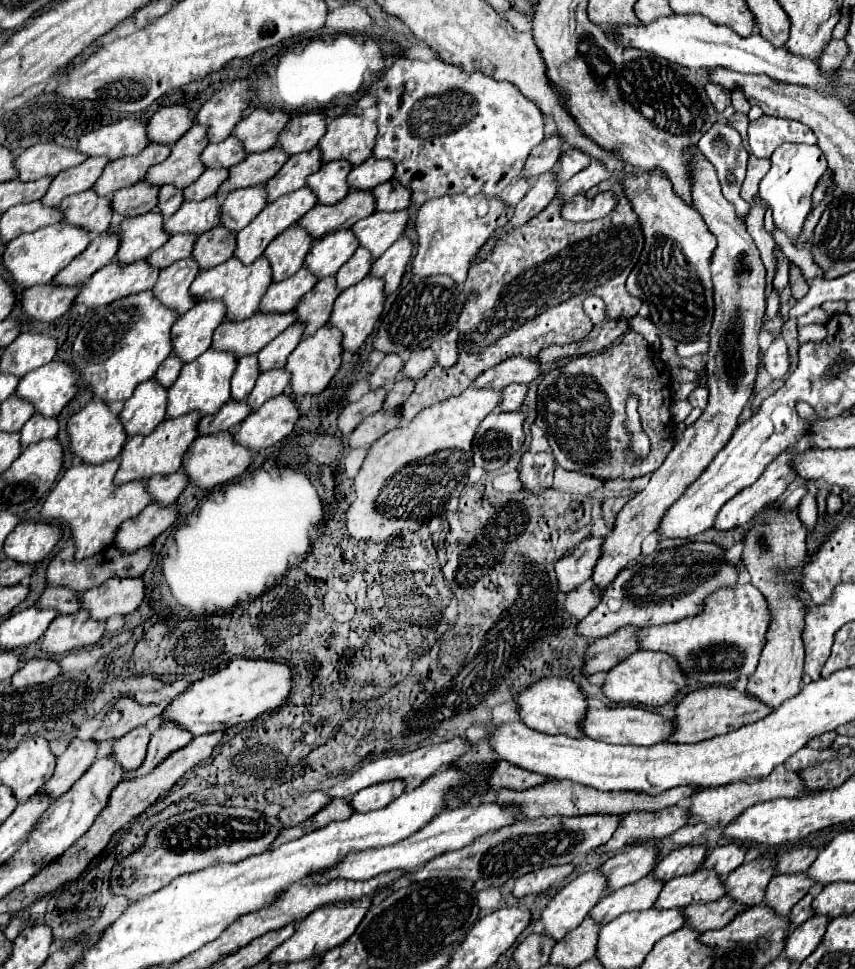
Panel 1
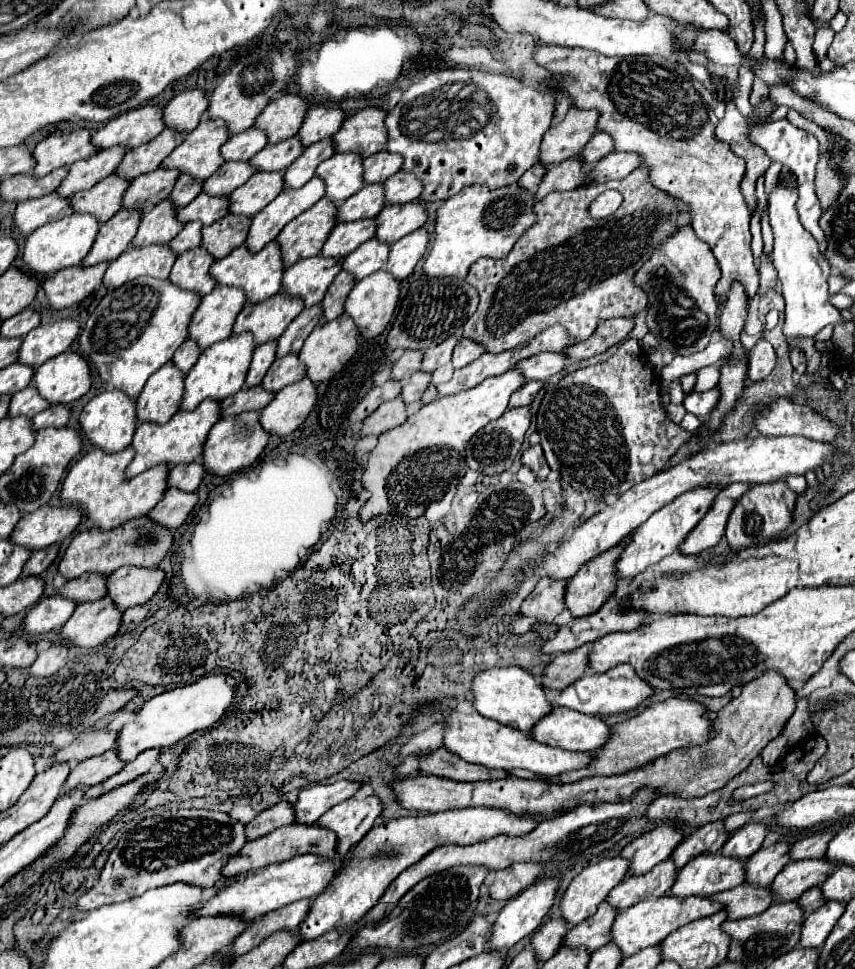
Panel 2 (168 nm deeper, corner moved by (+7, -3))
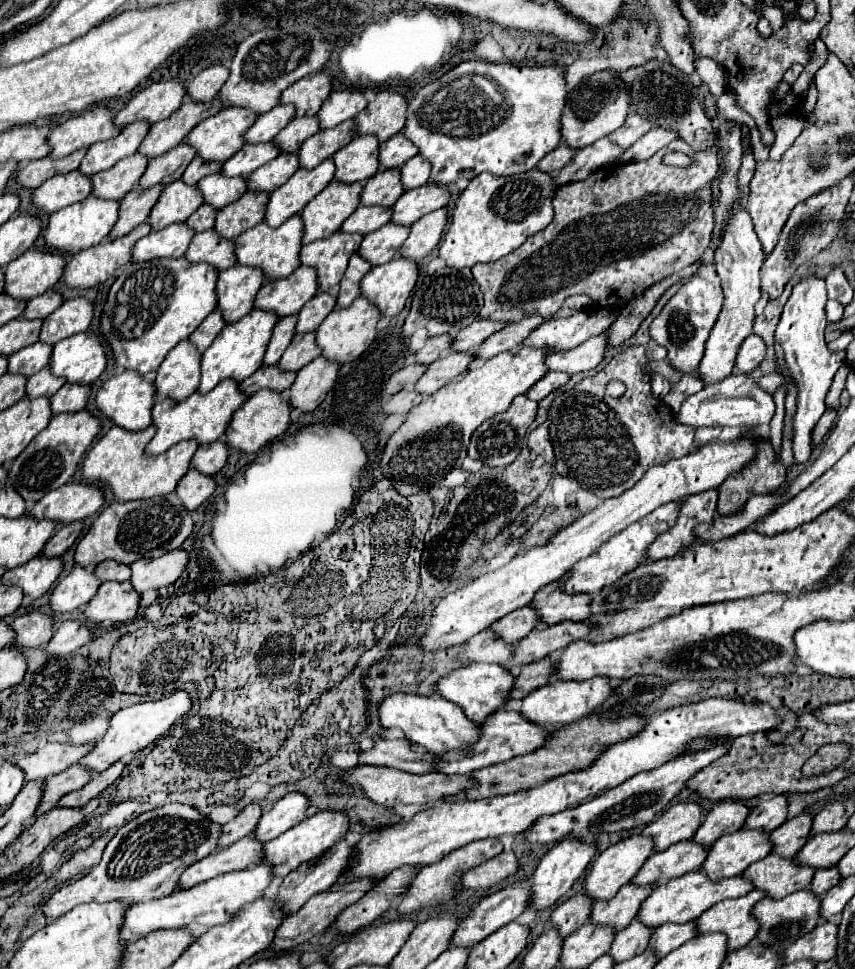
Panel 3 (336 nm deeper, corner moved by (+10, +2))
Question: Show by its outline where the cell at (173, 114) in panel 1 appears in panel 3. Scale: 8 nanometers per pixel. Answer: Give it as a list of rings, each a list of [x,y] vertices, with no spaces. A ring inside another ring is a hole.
[[[214,64],[202,70],[194,80],[188,82],[188,96],[198,102],[210,102],[220,92],[228,76],[230,76],[230,70],[224,64]]]

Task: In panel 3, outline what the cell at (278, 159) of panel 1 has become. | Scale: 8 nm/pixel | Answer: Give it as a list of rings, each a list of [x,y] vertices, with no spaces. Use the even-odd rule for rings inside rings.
[[[302,116],[294,118],[276,138],[274,142],[280,144],[282,152],[298,152],[302,142],[310,136],[314,136],[320,130],[318,116]]]

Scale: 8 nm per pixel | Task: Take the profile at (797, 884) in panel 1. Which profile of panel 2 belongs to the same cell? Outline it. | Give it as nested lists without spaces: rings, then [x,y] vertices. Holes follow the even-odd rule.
[[[805,859],[791,861],[771,883],[771,893],[775,901],[797,901],[807,889],[823,885],[823,881],[833,873],[835,865],[825,859]]]

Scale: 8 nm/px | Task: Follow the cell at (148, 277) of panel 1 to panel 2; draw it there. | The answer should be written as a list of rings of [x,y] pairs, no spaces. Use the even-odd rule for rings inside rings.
[[[149,245],[145,249],[127,249],[115,261],[109,263],[103,285],[107,291],[125,285],[137,277],[157,277],[167,279],[169,269],[173,267],[173,253],[165,249],[165,245]]]

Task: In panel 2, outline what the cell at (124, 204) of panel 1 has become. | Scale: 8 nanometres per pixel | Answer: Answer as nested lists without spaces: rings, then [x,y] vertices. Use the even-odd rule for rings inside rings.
[[[157,169],[151,173],[143,173],[129,183],[129,189],[123,193],[123,207],[143,211],[149,203],[149,209],[159,201],[167,199],[179,173],[173,169]]]

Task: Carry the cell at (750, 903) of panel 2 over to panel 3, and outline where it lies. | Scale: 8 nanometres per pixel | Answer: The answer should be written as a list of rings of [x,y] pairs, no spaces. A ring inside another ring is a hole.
[[[772,852],[750,864],[744,874],[754,882],[754,888],[762,888],[770,898],[784,898],[792,892],[808,888],[814,872],[816,870],[812,866],[796,864],[794,858],[782,858]]]

